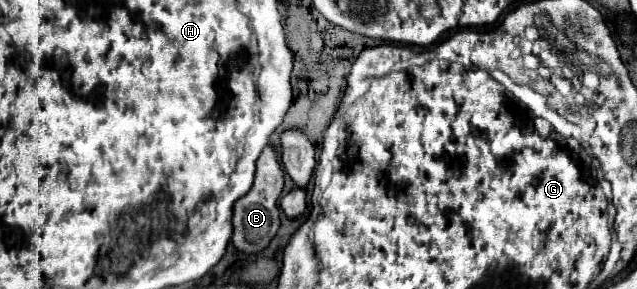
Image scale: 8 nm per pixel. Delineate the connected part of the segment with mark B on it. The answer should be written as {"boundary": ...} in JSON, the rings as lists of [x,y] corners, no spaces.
{"boundary":[[[267,145],[257,161],[257,173],[253,187],[233,207],[233,245],[243,253],[263,251],[279,229],[279,199],[283,193],[283,169],[273,145]]]}

